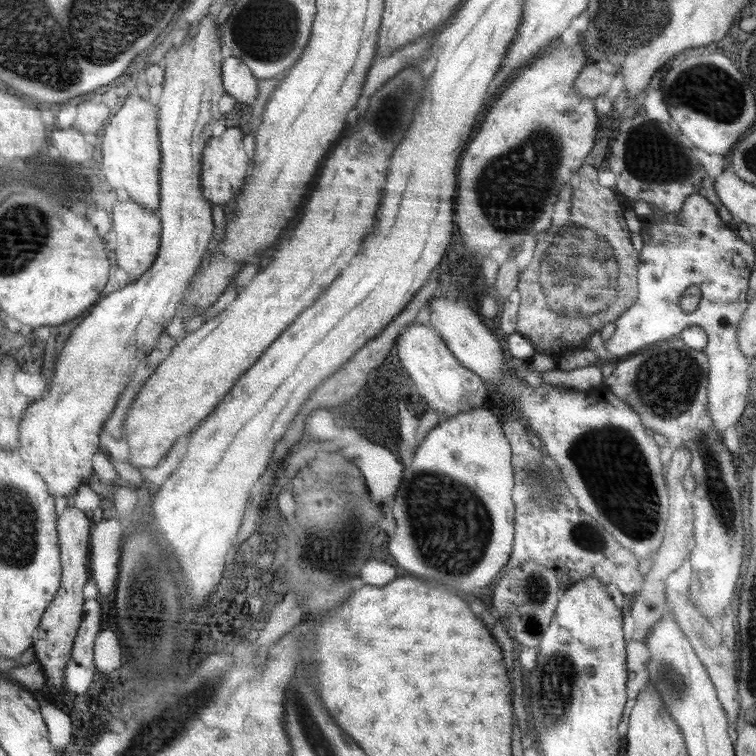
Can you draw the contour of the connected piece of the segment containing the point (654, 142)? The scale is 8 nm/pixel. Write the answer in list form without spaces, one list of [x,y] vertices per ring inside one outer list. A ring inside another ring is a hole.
[[[633,116],[621,122],[619,134],[611,146],[607,168],[615,174],[615,192],[647,204],[655,204],[663,214],[679,214],[685,206],[687,196],[699,194],[705,196],[715,208],[719,218],[729,224],[733,222],[733,214],[719,202],[717,192],[713,190],[715,178],[707,176],[703,168],[691,158],[691,148],[687,144],[673,140],[671,128],[667,122],[653,122],[647,116]]]

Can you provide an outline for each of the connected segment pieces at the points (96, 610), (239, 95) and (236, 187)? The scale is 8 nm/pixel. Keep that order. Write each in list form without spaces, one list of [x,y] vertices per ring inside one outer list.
[[[101,598],[85,602],[85,620],[81,624],[77,644],[73,650],[73,658],[85,668],[97,668],[95,648],[97,648],[97,638],[101,634],[101,614],[103,614]]]
[[[239,56],[225,58],[225,88],[239,104],[253,106],[259,96],[259,78],[253,74],[253,68]]]
[[[229,128],[229,130],[225,130],[223,136],[213,138],[209,142],[209,148],[205,150],[201,182],[203,182],[205,198],[213,206],[229,206],[229,204],[233,204],[233,200],[237,200],[245,190],[245,184],[247,184],[251,168],[253,168],[253,158],[249,158],[249,154],[243,148],[243,138],[245,136],[247,134],[243,134],[241,128]]]

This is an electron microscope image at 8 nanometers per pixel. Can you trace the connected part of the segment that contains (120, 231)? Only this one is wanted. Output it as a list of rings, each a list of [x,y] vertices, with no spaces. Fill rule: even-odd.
[[[123,194],[119,198],[119,202],[115,202],[115,226],[113,226],[113,232],[117,234],[115,254],[119,260],[119,266],[131,274],[133,282],[139,280],[141,276],[145,276],[153,268],[153,264],[157,264],[157,260],[161,256],[163,230],[165,230],[163,220],[159,220],[155,210],[147,208],[145,204],[131,200]]]

